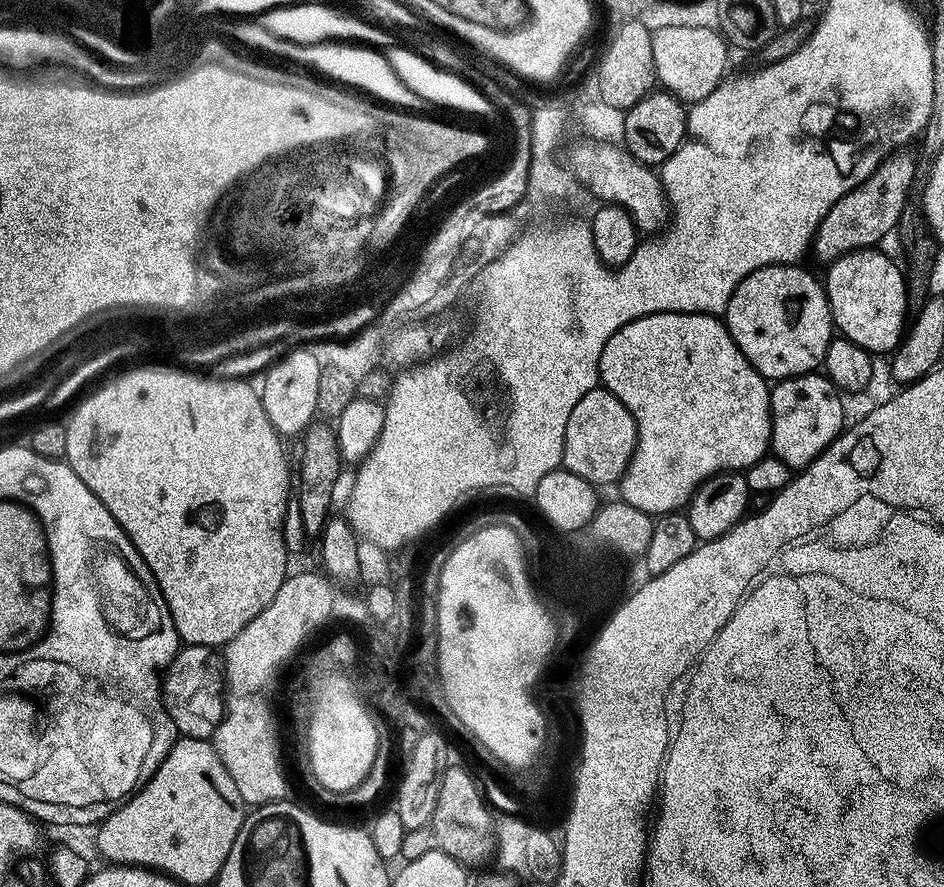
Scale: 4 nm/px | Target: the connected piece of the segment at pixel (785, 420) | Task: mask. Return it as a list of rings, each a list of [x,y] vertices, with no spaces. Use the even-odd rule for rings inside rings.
[[[807,372],[804,376],[792,376],[789,380],[779,381],[771,389],[770,395],[772,397],[772,442],[770,448],[788,468],[793,470],[807,468],[833,444],[841,432],[845,431],[844,404],[839,400],[841,397],[838,395],[838,390],[827,375]]]

